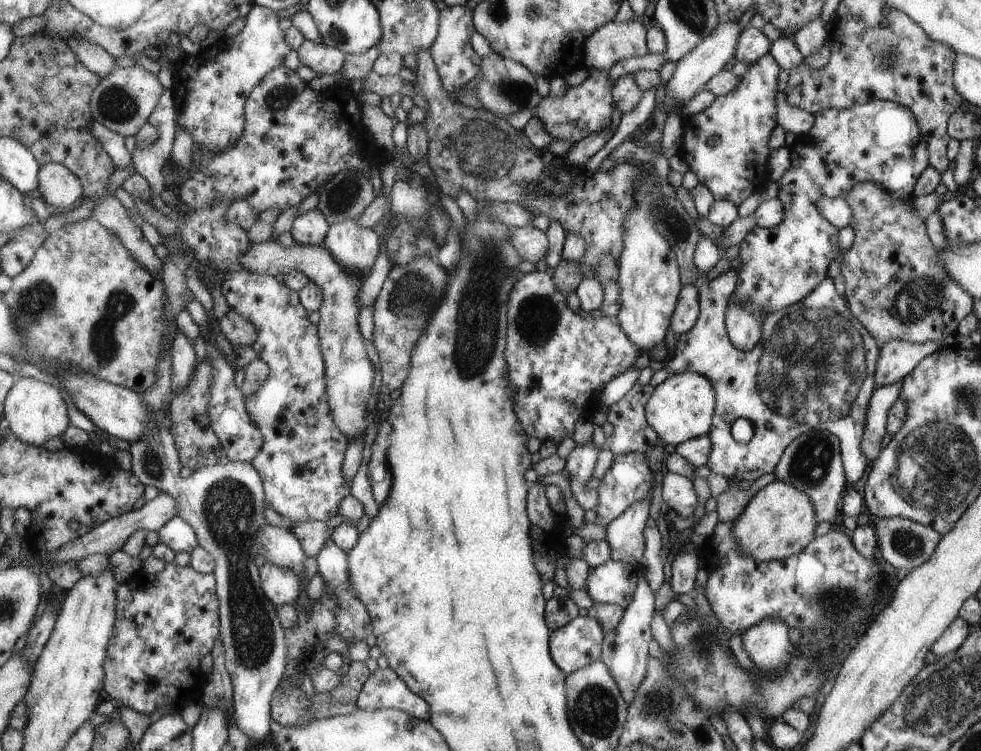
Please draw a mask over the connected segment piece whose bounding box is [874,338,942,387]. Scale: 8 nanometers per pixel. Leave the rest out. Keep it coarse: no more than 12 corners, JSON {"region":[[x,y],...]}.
{"region":[[888,340],[879,346],[876,387],[902,381],[921,359],[941,349]]}

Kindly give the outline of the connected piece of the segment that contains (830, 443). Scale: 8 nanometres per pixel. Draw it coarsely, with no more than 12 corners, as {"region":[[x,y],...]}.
{"region":[[808,429],[773,474],[815,506],[817,524],[839,518],[848,485],[838,438]]}

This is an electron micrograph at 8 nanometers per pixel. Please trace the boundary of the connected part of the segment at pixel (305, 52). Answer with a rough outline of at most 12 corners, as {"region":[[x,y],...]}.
{"region":[[305,39],[299,62],[317,76],[338,74],[345,53]]}

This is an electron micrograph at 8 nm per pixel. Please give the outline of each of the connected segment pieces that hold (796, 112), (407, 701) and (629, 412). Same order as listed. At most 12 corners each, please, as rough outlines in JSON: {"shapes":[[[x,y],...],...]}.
{"shapes":[[[776,91],[777,126],[796,137],[813,131],[814,115]],[[389,667],[365,679],[356,708],[397,709],[424,721],[431,711]],[[635,383],[607,407],[613,455],[645,453],[659,442],[644,406],[653,387]]]}

